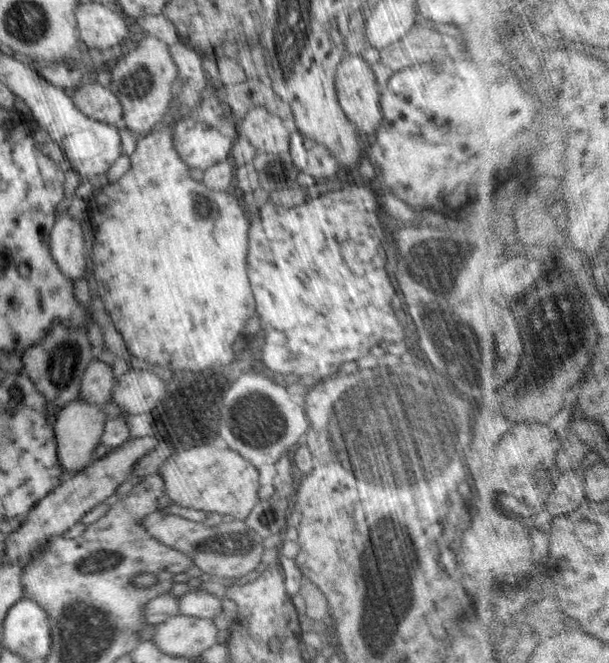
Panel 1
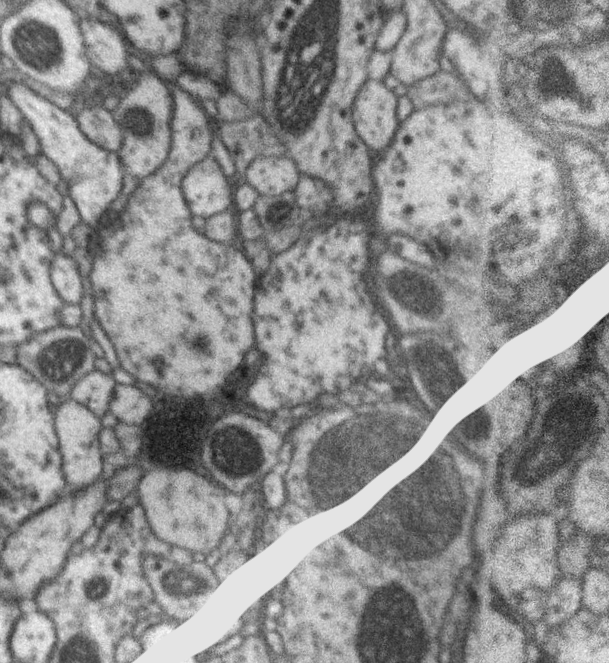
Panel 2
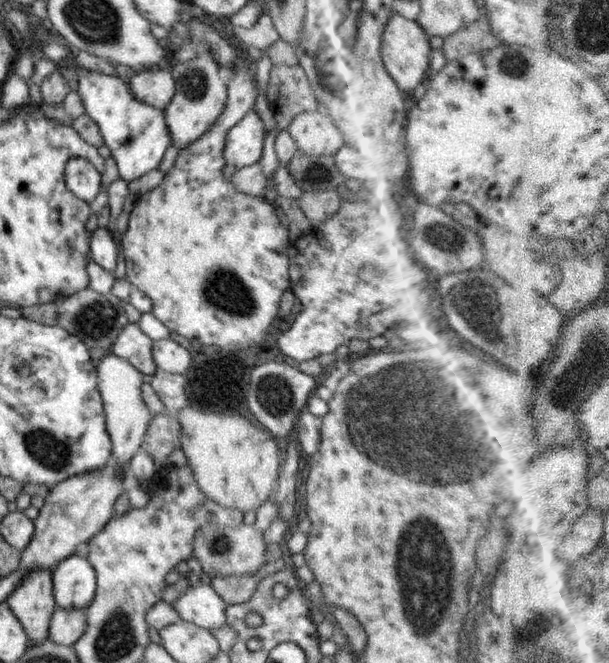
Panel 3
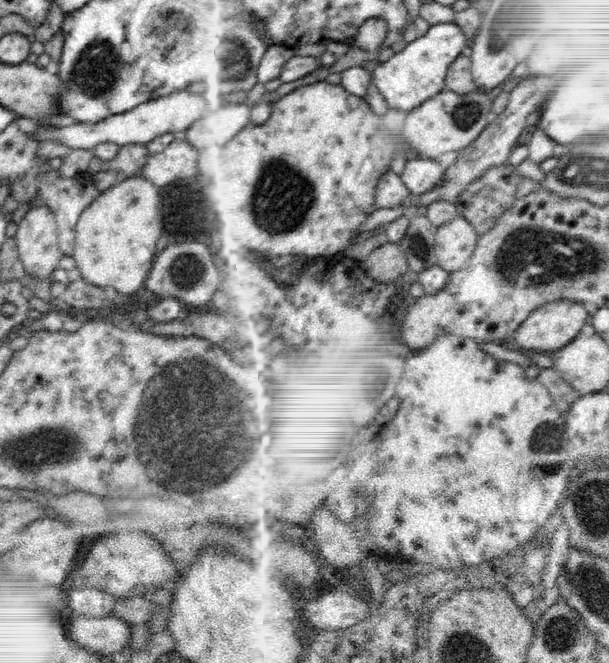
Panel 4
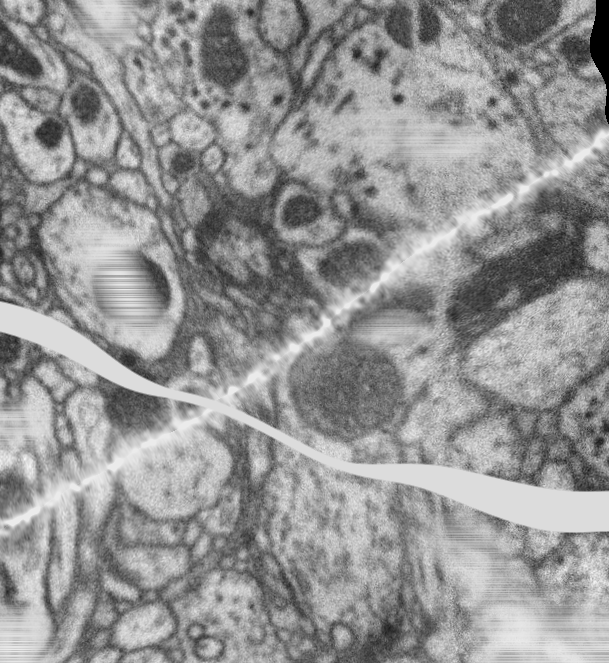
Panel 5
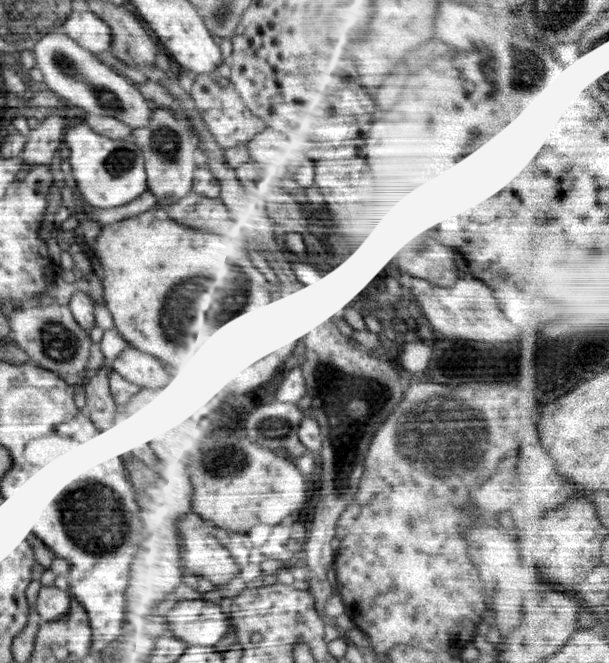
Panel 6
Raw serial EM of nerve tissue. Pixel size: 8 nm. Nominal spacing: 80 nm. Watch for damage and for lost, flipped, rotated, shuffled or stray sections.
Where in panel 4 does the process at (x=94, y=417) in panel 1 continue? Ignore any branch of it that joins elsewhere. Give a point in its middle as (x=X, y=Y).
(x=175, y=113)

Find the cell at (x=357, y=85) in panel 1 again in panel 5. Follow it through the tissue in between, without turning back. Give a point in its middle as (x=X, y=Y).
(x=280, y=18)

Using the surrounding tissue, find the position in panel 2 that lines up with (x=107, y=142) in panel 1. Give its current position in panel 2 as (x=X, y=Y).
(x=108, y=173)

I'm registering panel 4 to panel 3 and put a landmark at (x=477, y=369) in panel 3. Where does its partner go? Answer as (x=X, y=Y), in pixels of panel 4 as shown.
(x=243, y=472)

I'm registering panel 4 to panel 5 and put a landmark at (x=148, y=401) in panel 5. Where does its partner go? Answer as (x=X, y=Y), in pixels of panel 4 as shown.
(x=193, y=221)

